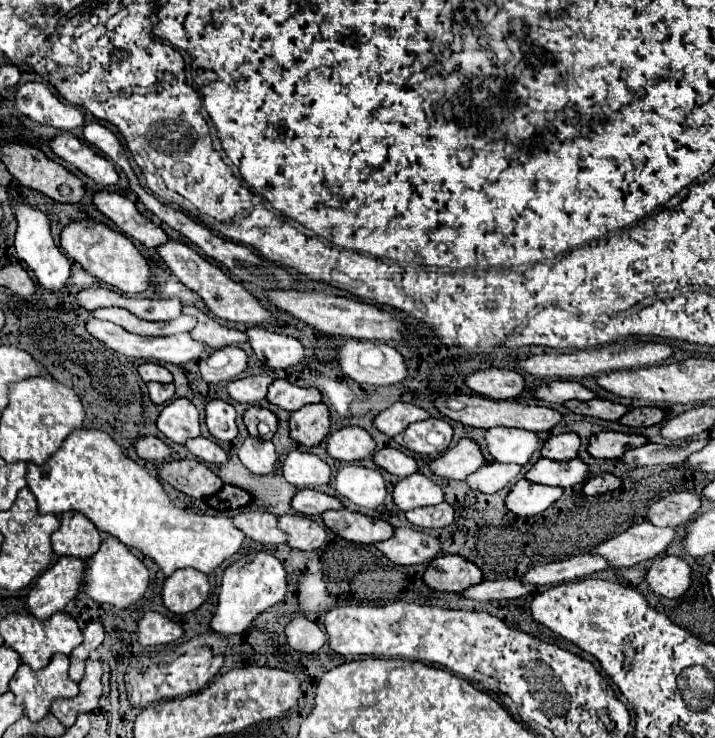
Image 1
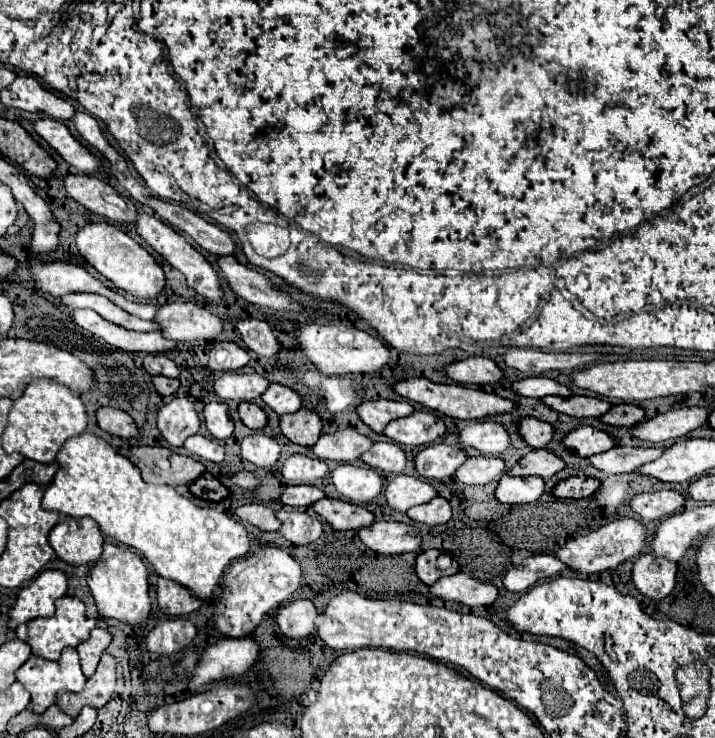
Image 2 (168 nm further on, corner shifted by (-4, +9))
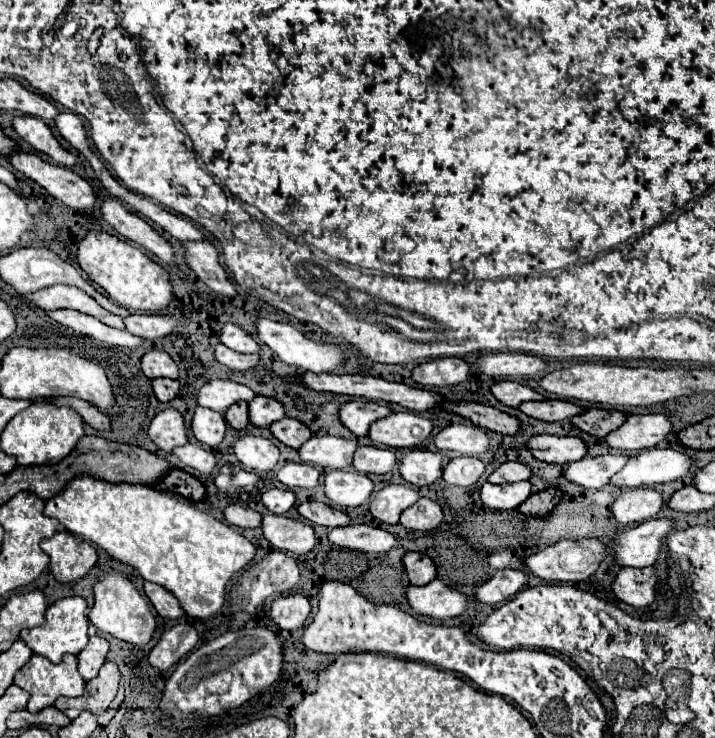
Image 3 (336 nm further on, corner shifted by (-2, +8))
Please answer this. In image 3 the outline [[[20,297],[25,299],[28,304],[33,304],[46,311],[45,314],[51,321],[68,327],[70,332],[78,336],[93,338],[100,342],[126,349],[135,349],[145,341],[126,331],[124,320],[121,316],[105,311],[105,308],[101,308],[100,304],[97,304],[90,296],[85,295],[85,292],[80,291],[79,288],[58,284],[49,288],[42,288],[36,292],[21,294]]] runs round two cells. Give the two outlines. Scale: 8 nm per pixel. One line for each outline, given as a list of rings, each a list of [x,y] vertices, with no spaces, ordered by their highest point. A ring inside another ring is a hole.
[[[54,285],[42,288],[36,292],[27,292],[20,295],[28,304],[33,304],[44,311],[57,309],[71,309],[94,316],[106,326],[111,328],[125,329],[124,320],[121,316],[112,314],[101,308],[90,296],[79,288],[67,285]]]
[[[57,309],[46,311],[45,314],[51,321],[68,327],[70,332],[78,336],[93,338],[115,347],[135,349],[145,341],[138,336],[133,336],[126,329],[111,328],[96,317],[77,310]]]

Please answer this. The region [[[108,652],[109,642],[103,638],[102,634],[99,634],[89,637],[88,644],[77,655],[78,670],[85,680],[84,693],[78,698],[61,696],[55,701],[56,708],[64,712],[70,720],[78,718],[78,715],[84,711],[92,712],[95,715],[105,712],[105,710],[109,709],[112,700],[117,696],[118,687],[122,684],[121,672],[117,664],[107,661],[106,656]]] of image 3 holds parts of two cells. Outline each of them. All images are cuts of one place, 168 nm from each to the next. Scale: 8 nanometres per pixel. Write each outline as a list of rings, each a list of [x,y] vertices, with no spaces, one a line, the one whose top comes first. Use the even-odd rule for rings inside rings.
[[[102,634],[89,637],[88,644],[77,655],[78,670],[85,682],[98,676],[100,667],[104,661],[107,661],[108,652],[109,642],[103,638]]]
[[[104,661],[98,676],[85,682],[82,696],[78,698],[58,697],[55,701],[56,708],[64,712],[70,720],[78,718],[78,715],[84,711],[99,715],[109,709],[121,684],[121,672],[118,665],[114,662]]]

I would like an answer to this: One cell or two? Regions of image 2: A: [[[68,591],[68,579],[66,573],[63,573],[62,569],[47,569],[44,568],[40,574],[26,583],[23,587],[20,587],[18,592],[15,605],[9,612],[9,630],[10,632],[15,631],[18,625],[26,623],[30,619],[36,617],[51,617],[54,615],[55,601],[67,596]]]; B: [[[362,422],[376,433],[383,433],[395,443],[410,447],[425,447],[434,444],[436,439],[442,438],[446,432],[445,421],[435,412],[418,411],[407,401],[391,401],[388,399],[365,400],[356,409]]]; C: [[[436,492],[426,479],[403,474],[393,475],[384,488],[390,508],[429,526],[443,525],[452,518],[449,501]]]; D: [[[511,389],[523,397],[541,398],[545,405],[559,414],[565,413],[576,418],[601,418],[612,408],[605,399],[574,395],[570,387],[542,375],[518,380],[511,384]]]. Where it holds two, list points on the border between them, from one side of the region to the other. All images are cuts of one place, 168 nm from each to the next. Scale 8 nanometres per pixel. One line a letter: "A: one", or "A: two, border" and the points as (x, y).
A: one
B: two, border (417, 410), (392, 420), (383, 429), (383, 432)
C: two, border (437, 496), (422, 504), (412, 506), (405, 513)
D: two, border (572, 394), (569, 396), (552, 394), (541, 398)

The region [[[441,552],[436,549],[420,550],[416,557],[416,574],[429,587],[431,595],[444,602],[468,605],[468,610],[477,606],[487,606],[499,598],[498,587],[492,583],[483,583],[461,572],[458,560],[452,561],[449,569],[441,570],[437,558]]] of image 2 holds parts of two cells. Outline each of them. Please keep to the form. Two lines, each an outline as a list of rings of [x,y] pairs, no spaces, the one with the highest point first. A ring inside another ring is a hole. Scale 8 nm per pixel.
[[[436,549],[420,550],[417,554],[415,562],[416,574],[427,587],[432,586],[442,577],[461,572],[458,560],[453,560],[449,569],[441,570],[436,562],[440,555],[441,552]]]
[[[464,572],[442,577],[429,586],[429,589],[432,596],[441,598],[444,602],[456,603],[458,606],[459,603],[464,603],[468,605],[464,607],[468,610],[495,603],[501,592],[495,584],[483,583]]]

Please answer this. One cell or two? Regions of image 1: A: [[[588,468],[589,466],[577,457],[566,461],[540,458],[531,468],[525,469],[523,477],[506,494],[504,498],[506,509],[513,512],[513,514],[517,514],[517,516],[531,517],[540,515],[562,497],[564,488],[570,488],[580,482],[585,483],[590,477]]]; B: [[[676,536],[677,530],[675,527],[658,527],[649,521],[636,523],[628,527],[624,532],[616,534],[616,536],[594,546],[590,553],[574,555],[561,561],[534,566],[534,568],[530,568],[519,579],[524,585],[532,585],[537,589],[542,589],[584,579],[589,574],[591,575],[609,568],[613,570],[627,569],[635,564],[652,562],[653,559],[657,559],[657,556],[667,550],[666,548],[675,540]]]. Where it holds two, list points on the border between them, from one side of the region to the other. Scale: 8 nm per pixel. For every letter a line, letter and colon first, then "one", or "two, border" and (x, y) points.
A: two, border (522, 477), (532, 482), (558, 486), (562, 489)
B: two, border (588, 553), (600, 555), (609, 567)

